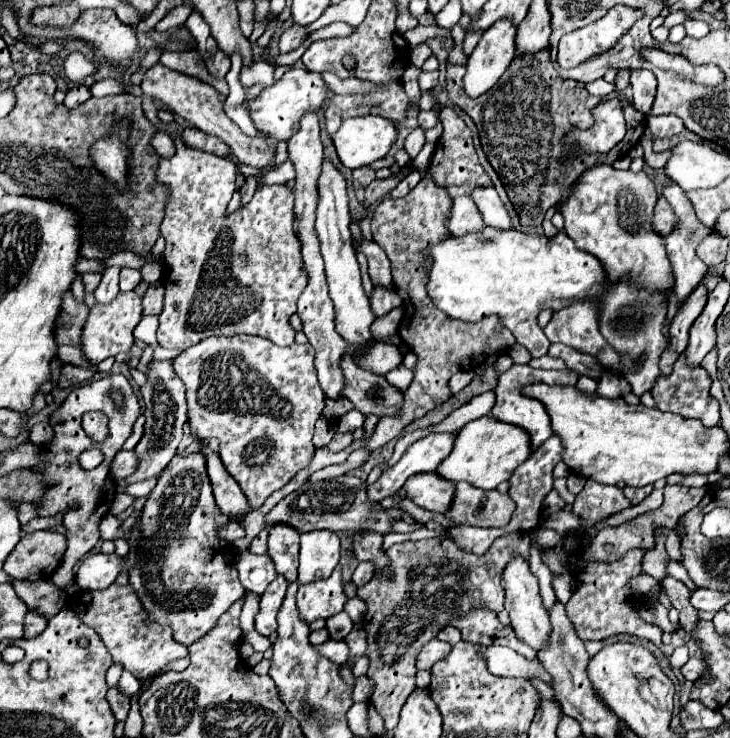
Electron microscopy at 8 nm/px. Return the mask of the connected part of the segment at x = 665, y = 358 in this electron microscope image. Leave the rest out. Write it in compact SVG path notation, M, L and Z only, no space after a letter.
M699 284L691 292L689 300L685 300L685 304L679 306L679 310L677 310L673 322L671 322L671 330L669 330L671 332L671 342L669 342L667 350L663 352L663 356L661 356L661 364L659 364L661 374L669 374L677 356L681 352L685 352L685 348L689 344L689 328L695 322L695 318L701 314L705 302L707 302L707 288L703 284Z

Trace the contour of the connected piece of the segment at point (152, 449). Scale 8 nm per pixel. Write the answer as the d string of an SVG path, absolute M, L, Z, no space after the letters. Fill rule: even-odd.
M153 360L147 368L147 384L141 388L141 396L145 402L145 434L135 446L137 454L137 468L127 478L117 478L115 488L117 492L125 492L129 484L141 482L147 478L157 476L169 460L175 456L177 444L183 438L183 424L187 422L187 404L185 404L185 386L177 378L177 374L171 368L171 360Z

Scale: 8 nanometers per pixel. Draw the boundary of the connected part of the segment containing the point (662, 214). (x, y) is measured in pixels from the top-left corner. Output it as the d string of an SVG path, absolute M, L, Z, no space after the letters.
M659 198L655 206L655 214L653 214L653 230L659 236L665 236L667 232L671 232L673 224L675 224L675 216L669 202L665 198Z

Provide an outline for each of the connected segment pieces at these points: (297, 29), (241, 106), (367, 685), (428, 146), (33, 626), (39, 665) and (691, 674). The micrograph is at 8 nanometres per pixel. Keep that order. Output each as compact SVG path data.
M291 24L279 40L279 47L281 47L281 54L297 49L305 40L309 38L307 26L299 26L299 24Z
M233 54L231 56L231 70L225 76L225 80L229 84L229 96L225 98L225 112L231 120L237 122L237 126L247 136L257 136L257 128L249 116L249 108L247 108L247 100L245 100L245 88L241 86L239 72L241 72L241 56Z
M367 674L359 676L353 688L353 702L367 702L371 694L373 694L373 680L369 680Z
M426 142L420 153L413 160L414 168L419 172L425 172L430 164L431 156L435 151L436 144L431 142Z
M29 610L24 619L24 638L33 638L37 634L41 634L47 626L47 618L43 614L39 614L37 610Z
M46 661L44 662L33 662L31 664L30 675L39 681L45 680L48 678L48 664Z
M691 658L691 660L681 668L681 674L683 674L687 680L695 682L695 680L699 680L699 678L701 678L703 670L705 670L703 660L699 660L699 658Z

